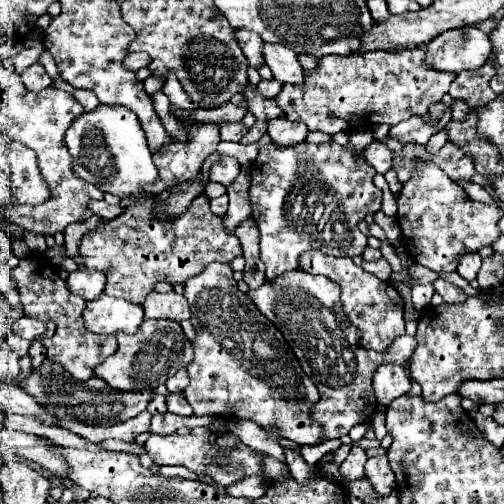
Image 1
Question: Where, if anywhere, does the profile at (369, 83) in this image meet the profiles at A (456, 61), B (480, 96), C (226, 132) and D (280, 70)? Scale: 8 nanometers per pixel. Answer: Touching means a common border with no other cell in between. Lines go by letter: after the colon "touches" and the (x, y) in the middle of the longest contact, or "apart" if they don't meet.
A: touches (432, 67)
B: touches (451, 83)
C: apart
D: touches (297, 84)

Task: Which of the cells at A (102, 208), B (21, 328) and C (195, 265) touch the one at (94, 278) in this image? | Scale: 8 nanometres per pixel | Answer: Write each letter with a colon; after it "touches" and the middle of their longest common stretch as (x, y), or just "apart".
A: apart
B: apart
C: touches (97, 270)

